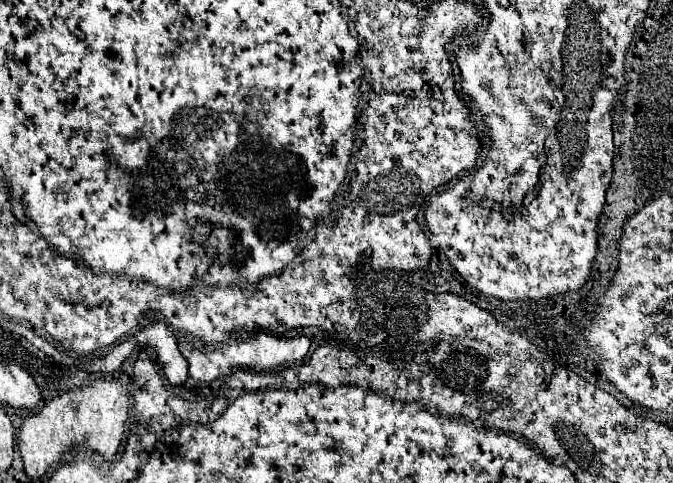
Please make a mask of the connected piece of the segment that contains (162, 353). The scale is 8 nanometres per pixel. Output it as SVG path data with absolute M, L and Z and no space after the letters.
M154 323L152 327L136 335L138 345L156 351L156 361L170 385L184 385L188 379L188 363L178 351L176 339L166 323Z

